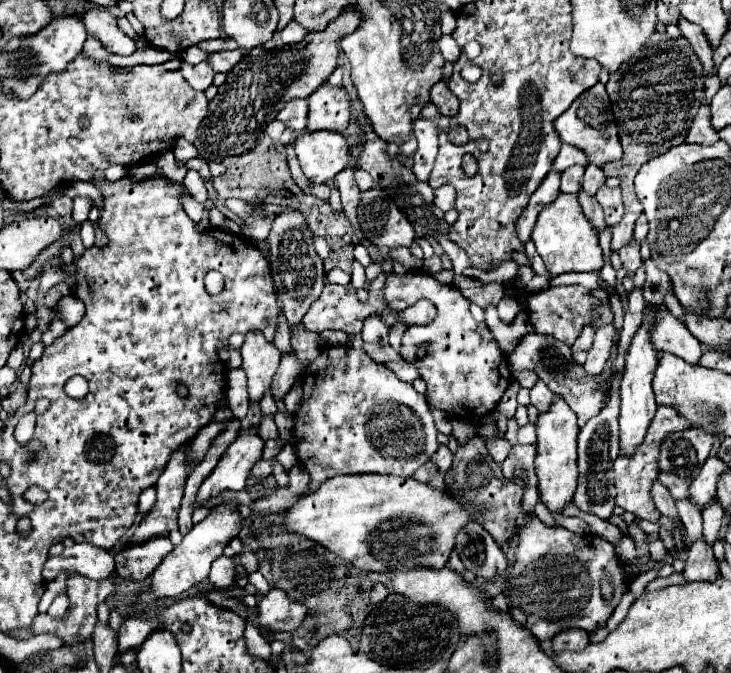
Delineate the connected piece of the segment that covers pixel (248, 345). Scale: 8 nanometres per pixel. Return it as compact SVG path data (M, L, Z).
M248 331L240 353L244 359L242 369L248 375L250 401L260 401L262 393L272 383L276 367L280 365L280 351L274 343L266 341L260 331Z

